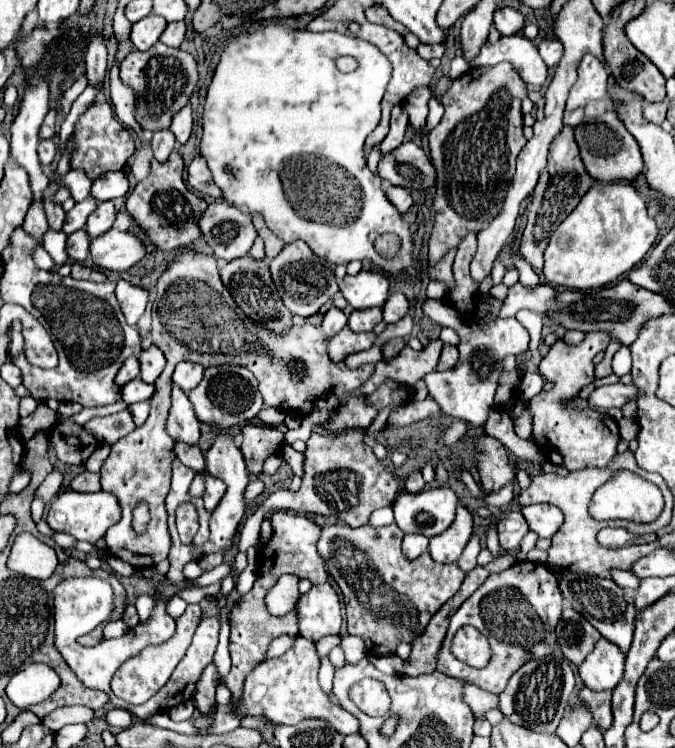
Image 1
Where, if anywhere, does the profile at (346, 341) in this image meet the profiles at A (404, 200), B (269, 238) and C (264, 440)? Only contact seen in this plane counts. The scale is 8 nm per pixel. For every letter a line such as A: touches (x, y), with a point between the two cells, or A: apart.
A: apart
B: apart
C: apart

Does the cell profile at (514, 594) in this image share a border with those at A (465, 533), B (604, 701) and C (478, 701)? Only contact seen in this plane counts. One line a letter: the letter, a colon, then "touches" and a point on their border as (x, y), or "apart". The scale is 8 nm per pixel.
A: apart
B: apart
C: touches (484, 689)

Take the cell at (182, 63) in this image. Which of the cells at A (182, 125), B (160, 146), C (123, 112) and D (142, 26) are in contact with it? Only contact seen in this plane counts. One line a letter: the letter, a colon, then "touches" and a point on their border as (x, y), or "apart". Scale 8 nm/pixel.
A: touches (176, 113)
B: touches (161, 129)
C: touches (133, 94)
D: touches (148, 48)

